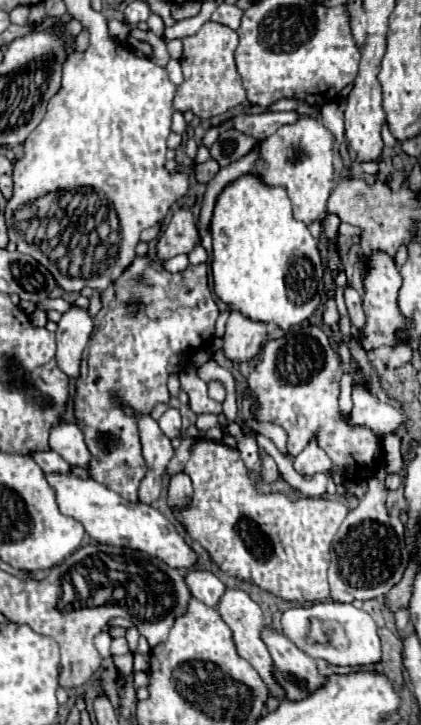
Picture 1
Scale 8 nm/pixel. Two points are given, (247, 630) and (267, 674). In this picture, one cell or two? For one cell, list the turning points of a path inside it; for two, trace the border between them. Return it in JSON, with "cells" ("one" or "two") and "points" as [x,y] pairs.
{"cells":"one","points":[[266,660]]}

